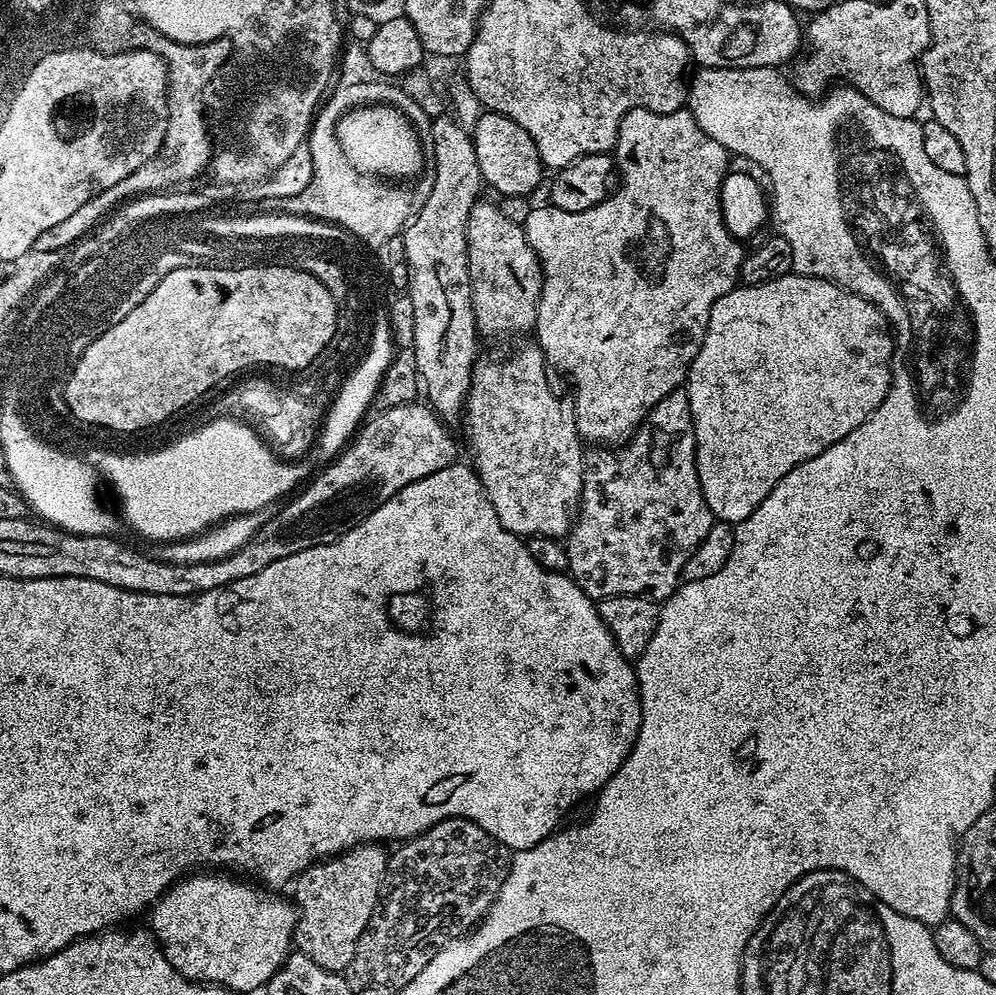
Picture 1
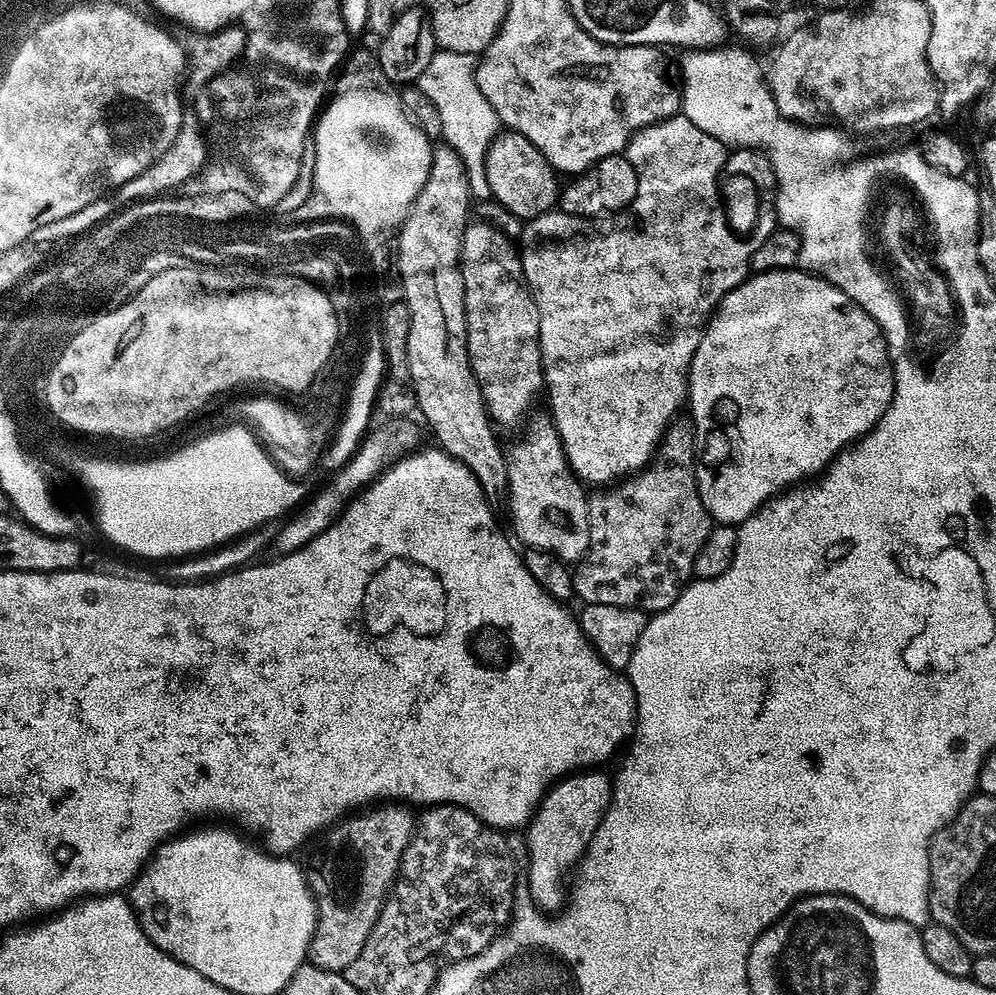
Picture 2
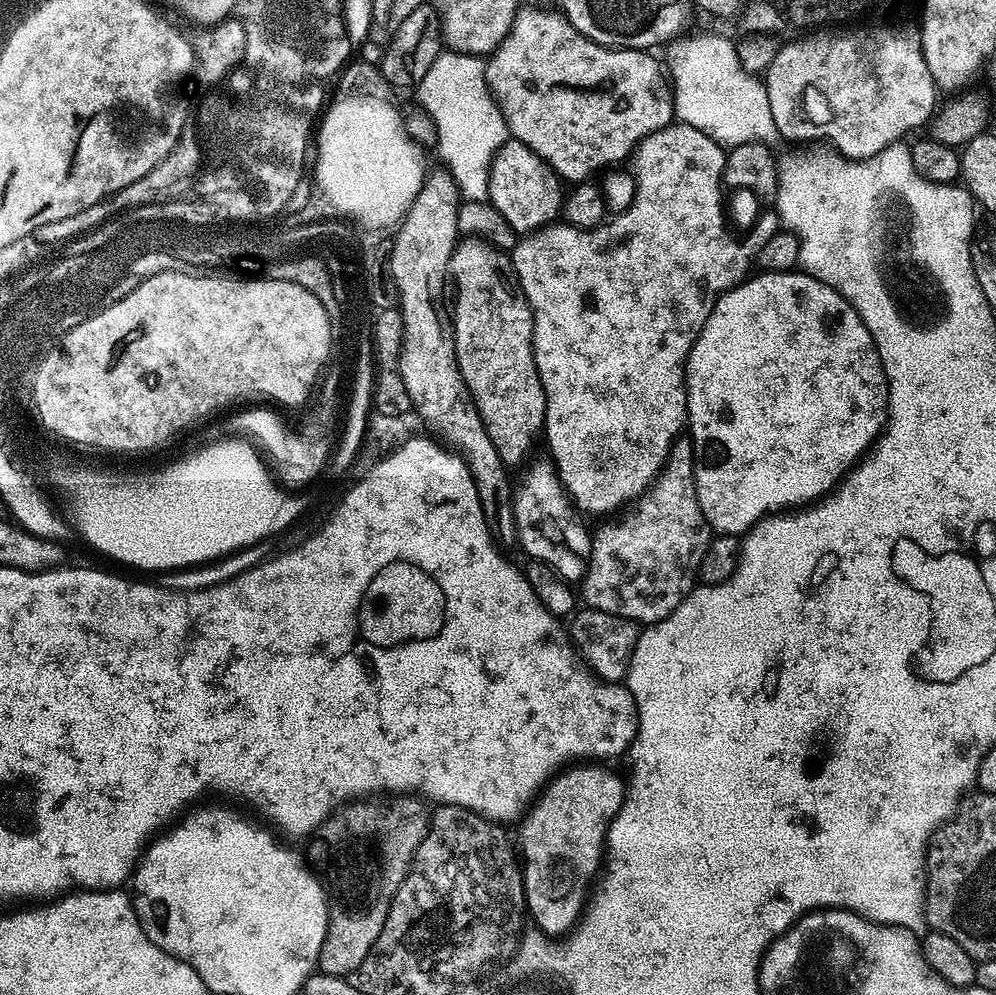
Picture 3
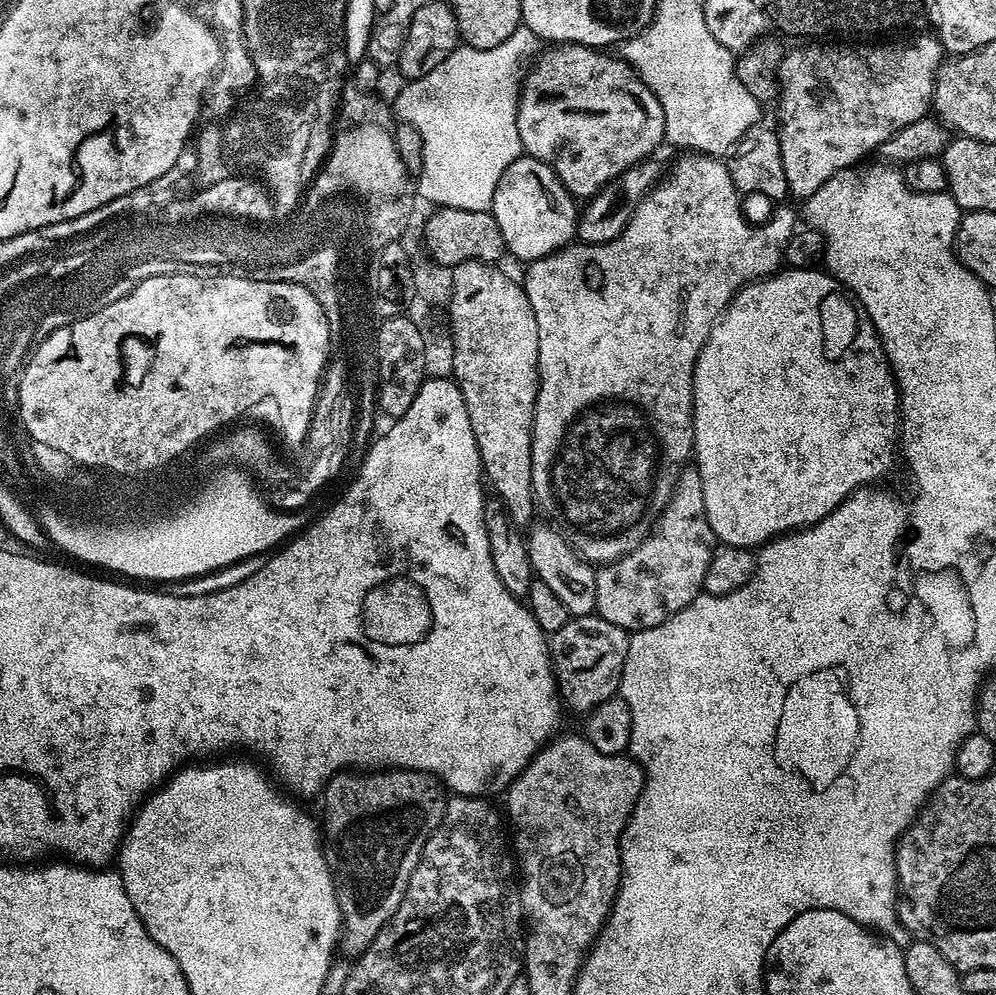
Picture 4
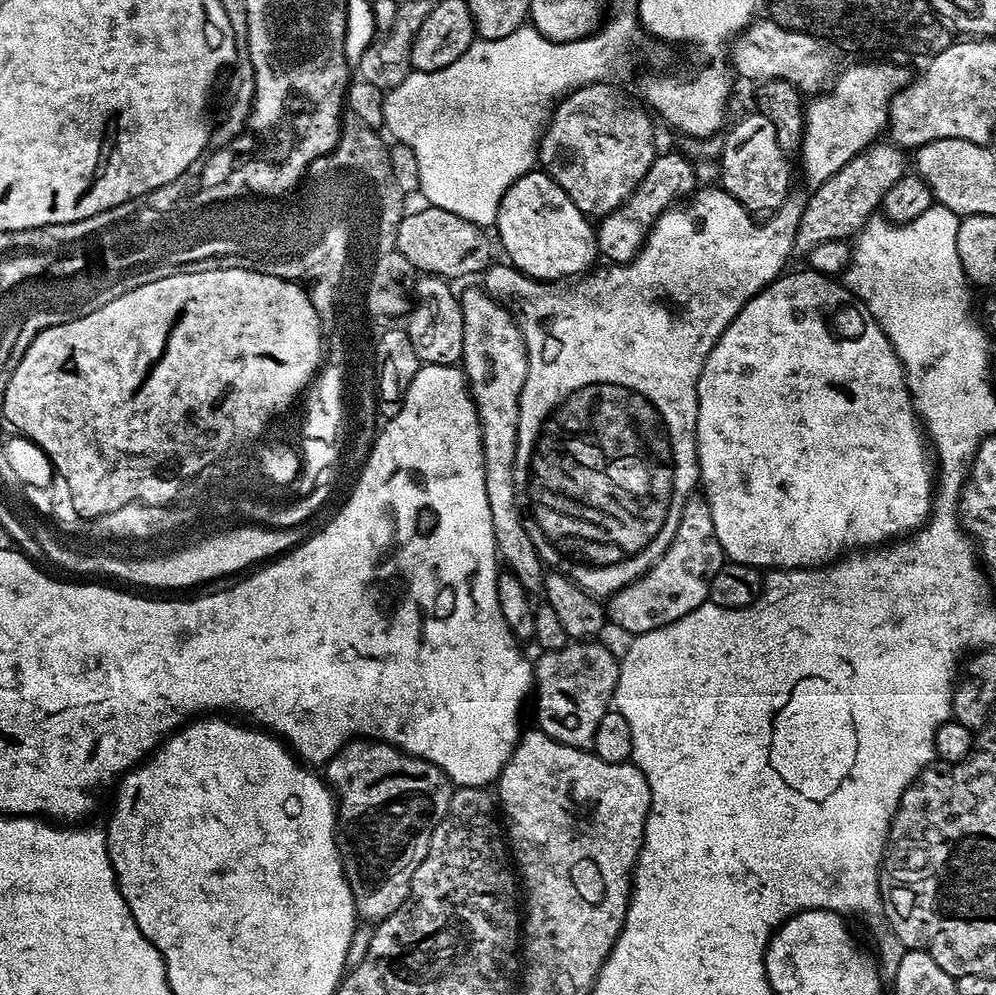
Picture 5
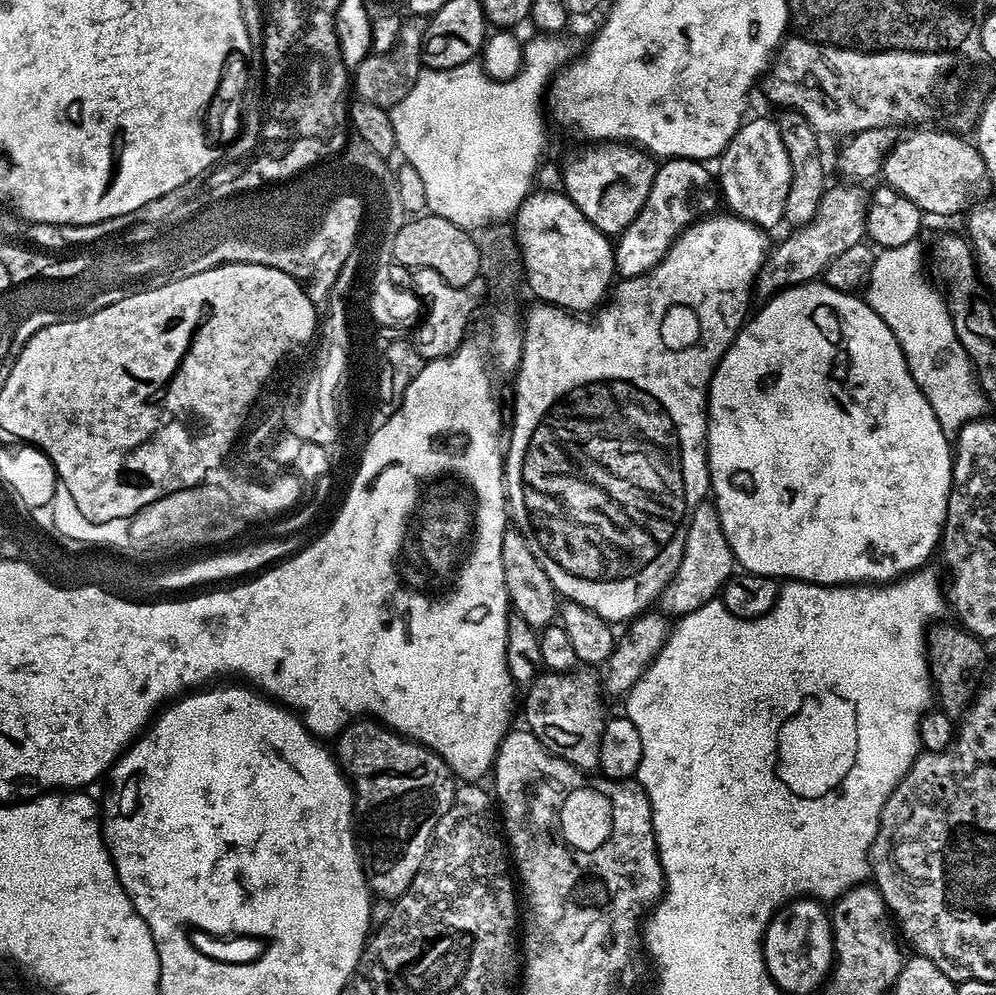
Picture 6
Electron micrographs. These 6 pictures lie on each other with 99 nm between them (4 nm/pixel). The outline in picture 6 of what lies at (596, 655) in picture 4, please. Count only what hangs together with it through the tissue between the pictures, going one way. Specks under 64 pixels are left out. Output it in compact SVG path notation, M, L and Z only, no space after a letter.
M545 671L527 687L528 697L525 700L523 697L522 708L524 704L524 720L528 723L525 724L527 731L534 733L553 754L562 757L566 762L570 762L575 768L596 770L600 766L600 743L604 733L606 715L604 716L604 704L600 701L600 696L602 697L601 681L597 677L595 680L588 672L591 671Z

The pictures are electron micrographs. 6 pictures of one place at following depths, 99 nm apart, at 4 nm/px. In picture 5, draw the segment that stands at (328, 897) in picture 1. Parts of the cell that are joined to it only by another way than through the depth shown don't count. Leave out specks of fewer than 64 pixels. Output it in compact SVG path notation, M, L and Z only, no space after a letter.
M367 738L349 740L348 743L344 745L342 751L335 752L335 754L328 759L328 763L323 765L322 775L336 798L336 810L334 813L336 822L336 844L340 848L340 861L344 863L344 877L348 879L348 885L354 894L356 915L364 922L379 922L384 920L390 914L394 914L394 910L398 910L398 906L402 906L402 902L406 902L408 891L414 878L414 870L418 870L418 866L426 858L434 830L441 824L444 820L444 815L448 812L448 807L452 801L454 785L452 781L448 779L448 775L438 766L434 766L430 762L426 762L417 756L411 756L409 752L404 752L401 748L396 748L392 744L385 744L383 740L370 740Z

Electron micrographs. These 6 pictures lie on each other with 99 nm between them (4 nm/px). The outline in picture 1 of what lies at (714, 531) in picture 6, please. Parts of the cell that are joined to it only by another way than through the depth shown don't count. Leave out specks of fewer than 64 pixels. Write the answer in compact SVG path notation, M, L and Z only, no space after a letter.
M677 390L675 392L671 392L670 394L666 394L666 398L662 398L662 402L658 402L648 412L648 416L642 421L639 428L637 428L631 440L619 445L619 447L617 447L615 450L592 450L587 453L586 467L584 470L584 485L582 486L582 490L580 491L580 503L578 505L578 519L575 521L575 523L573 523L572 531L569 532L566 537L566 547L568 550L567 575L571 576L572 581L575 582L575 584L577 584L580 589L582 589L583 592L586 593L586 595L590 597L591 600L593 600L593 602L599 602L601 600L605 600L606 598L610 598L611 596L646 596L650 600L663 602L667 600L668 597L671 596L677 588L680 587L682 583L682 577L684 575L684 567L686 566L686 562L690 558L690 554L694 554L694 550L698 550L698 546L702 541L704 541L704 539L706 538L706 534L710 534L713 523L714 517L712 511L710 510L710 506L706 506L706 502L704 501L704 495L702 494L702 490L700 489L698 470L696 469L696 435L694 434L692 411L690 410L690 398L688 397L687 391Z

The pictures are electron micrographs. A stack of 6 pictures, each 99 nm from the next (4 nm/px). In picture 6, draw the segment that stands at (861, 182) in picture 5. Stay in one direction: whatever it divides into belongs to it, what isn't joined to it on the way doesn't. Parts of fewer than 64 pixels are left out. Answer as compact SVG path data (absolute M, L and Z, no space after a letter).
M841 182L833 186L825 187L822 198L818 202L818 210L814 210L814 218L810 222L793 227L792 232L781 244L773 243L764 264L756 276L755 295L760 298L775 296L783 288L793 288L799 284L811 284L819 281L825 270L834 262L838 254L842 254L849 246L861 243L866 236L866 211L868 208L869 193L863 192L861 185L856 182Z

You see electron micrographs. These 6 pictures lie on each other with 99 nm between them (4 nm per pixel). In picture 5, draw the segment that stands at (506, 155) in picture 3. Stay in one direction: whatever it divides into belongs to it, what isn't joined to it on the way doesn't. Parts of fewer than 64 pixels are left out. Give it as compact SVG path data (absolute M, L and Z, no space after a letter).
M543 170L522 174L506 190L498 206L494 231L500 235L507 263L535 280L564 282L587 273L598 260L593 221L574 206L570 194Z

